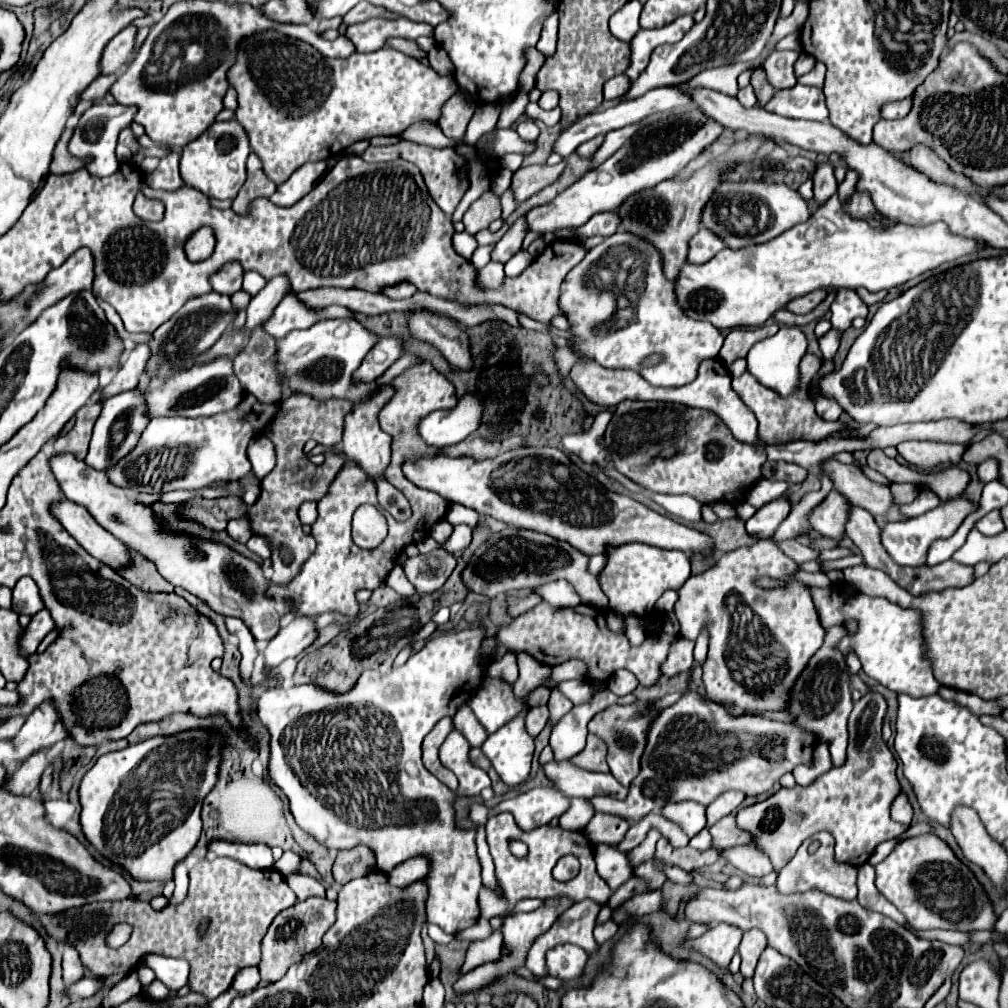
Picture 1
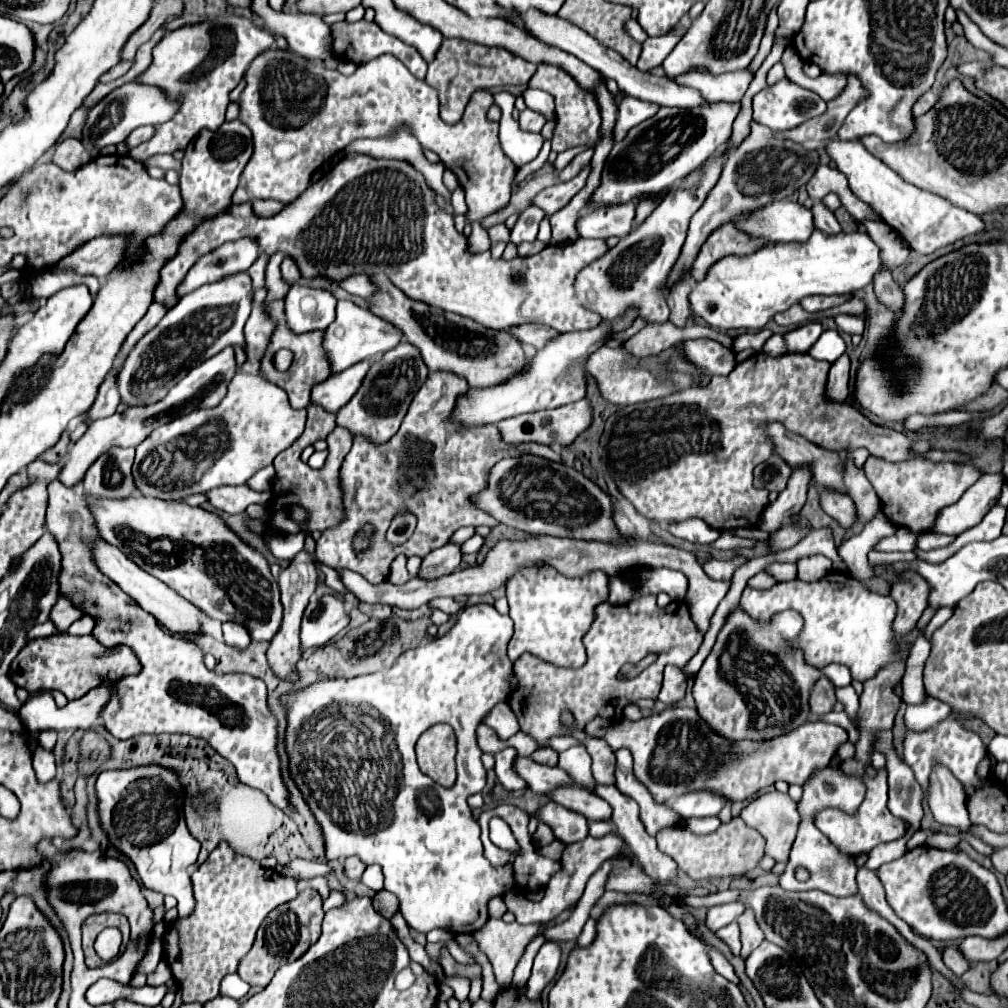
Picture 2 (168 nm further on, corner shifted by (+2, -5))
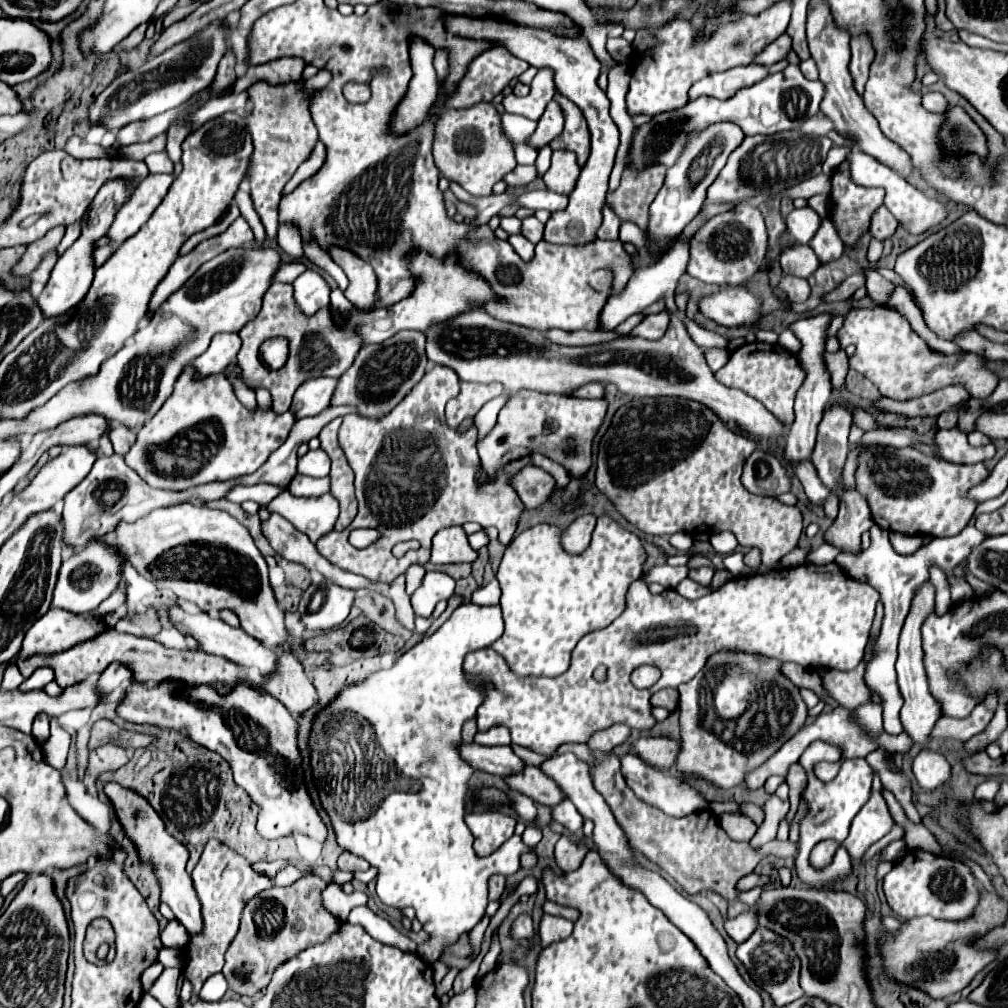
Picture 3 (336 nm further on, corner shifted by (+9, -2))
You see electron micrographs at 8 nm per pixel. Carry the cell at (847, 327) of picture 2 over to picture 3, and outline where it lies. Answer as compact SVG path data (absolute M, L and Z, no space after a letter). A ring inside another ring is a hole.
M887 306L851 310L845 314L845 322L837 332L841 346L855 346L855 354L849 356L849 366L869 378L883 396L893 400L911 400L949 384L963 384L971 396L985 398L999 384L997 376L985 368L981 356L963 352L957 356L937 354L927 348L909 326L909 322L895 310Z

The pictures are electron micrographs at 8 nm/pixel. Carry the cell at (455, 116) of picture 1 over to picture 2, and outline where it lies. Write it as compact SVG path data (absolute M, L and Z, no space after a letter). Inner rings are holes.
M444 39L434 63L428 65L426 83L438 91L440 99L440 117L446 123L458 123L464 113L466 103L470 101L476 89L492 89L498 85L520 85L528 83L536 73L536 65L516 57L514 53L502 47L488 47L480 43L470 43L466 39Z

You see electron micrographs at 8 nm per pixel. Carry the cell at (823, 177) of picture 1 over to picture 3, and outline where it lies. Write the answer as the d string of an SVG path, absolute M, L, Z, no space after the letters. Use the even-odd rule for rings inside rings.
M829 218L821 220L821 226L811 240L811 248L815 250L815 254L821 262L837 260L843 254L843 240L839 238L839 234Z

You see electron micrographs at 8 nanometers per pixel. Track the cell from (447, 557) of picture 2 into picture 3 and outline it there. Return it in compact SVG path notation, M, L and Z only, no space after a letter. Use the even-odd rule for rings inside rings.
M461 526L443 528L433 538L431 564L453 564L453 562L473 562L477 552L469 546L467 534Z

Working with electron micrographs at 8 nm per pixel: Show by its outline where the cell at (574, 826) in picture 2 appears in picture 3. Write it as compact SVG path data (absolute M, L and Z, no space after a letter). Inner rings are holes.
M563 800L563 804L557 804L555 808L551 808L551 820L563 824L573 834L579 834L583 826L583 816L575 808L575 804L571 804L571 800Z

